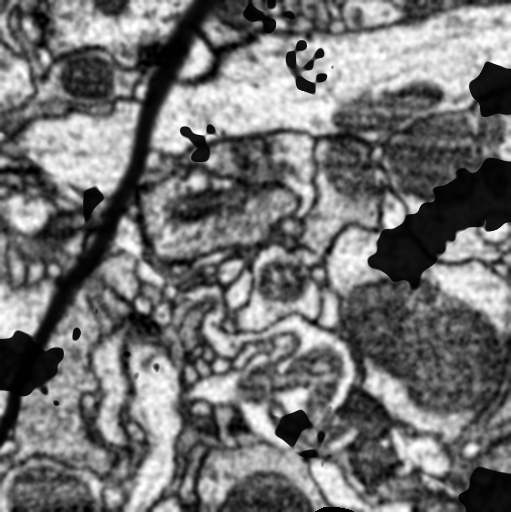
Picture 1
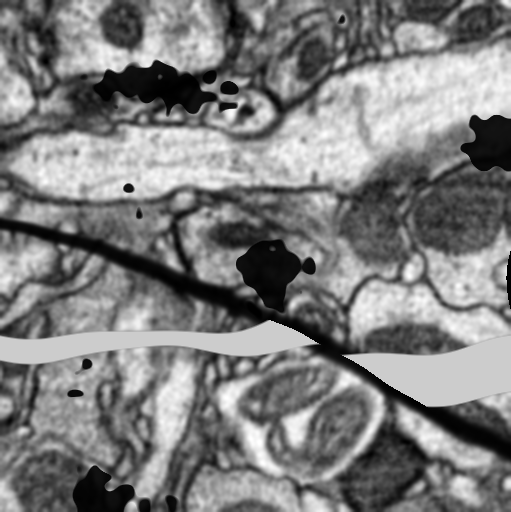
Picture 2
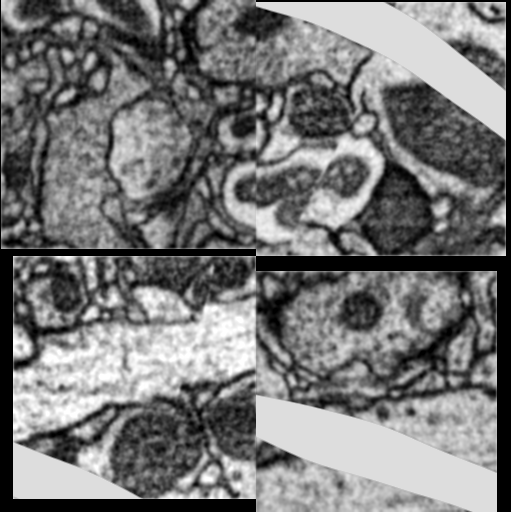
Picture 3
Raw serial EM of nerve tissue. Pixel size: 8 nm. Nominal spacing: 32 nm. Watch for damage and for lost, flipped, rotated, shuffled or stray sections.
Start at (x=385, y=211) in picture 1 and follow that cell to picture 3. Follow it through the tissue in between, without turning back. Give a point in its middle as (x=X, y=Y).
(x=211, y=474)

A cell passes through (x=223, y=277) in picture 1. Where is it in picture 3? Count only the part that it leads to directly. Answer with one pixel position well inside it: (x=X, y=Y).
(x=259, y=102)

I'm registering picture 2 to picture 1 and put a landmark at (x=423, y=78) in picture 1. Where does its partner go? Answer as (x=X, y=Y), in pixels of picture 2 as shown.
(x=464, y=116)

